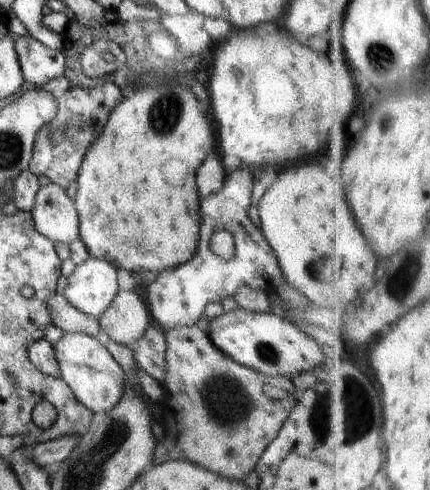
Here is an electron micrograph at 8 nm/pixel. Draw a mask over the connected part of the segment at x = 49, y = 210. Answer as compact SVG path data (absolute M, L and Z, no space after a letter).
M50 183L40 188L30 214L35 229L53 243L70 244L80 238L74 202L57 184Z

